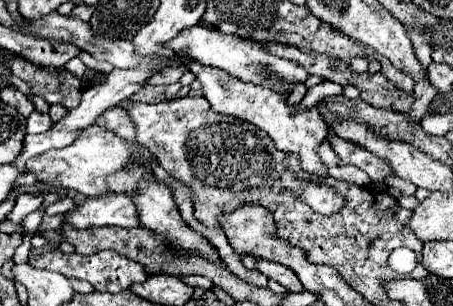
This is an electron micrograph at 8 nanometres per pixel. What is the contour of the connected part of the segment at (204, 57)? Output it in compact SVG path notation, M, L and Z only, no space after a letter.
M193 25L189 29L183 29L177 39L173 39L173 43L169 43L169 47L177 53L177 55L189 55L193 59L197 59L203 65L211 65L211 67L219 67L223 71L227 71L233 77L239 77L243 81L253 81L253 83L263 83L269 85L277 91L287 91L291 93L297 81L307 81L309 73L305 73L305 69L299 63L293 63L289 59L277 59L275 55L269 55L267 51L263 51L261 47L249 43L249 41L241 41L233 35L225 35L219 33L217 29L211 27L201 27L201 25Z

